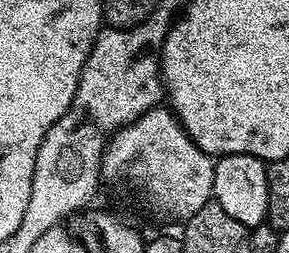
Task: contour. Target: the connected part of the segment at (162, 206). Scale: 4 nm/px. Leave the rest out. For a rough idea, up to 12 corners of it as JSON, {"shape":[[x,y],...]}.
{"shape":[[170,107],[118,128],[104,185],[163,220],[212,203],[215,160]]}

